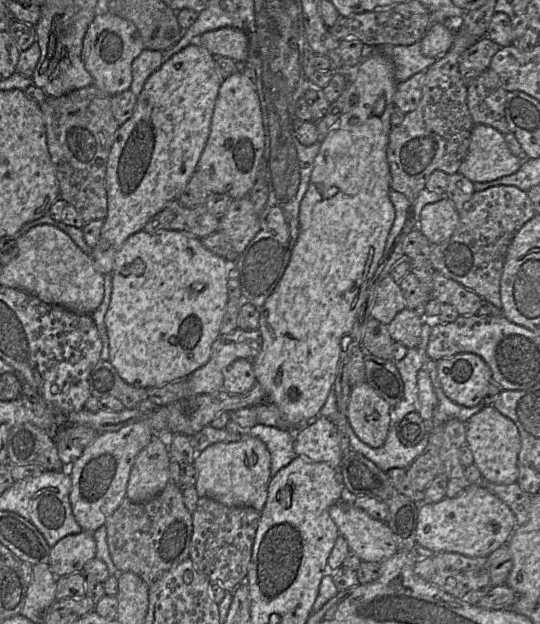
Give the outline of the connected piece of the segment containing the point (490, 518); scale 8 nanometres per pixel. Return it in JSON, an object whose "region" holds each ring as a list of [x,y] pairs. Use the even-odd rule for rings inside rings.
{"region":[[[471,483],[454,498],[422,503],[418,508],[416,541],[434,553],[454,552],[468,557],[487,557],[505,546],[516,528],[510,508],[485,486]]]}

